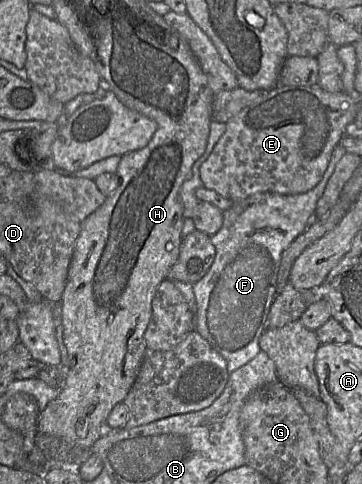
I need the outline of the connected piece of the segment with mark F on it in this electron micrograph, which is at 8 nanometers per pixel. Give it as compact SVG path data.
M322 177L313 189L301 194L256 193L233 200L232 206L223 211L222 227L211 236L216 249L214 262L207 274L193 284L193 291L197 305L195 330L226 360L229 373L247 364L261 351L259 339L268 328L268 315L277 295L282 253L312 222L317 202L328 181L329 178Z

